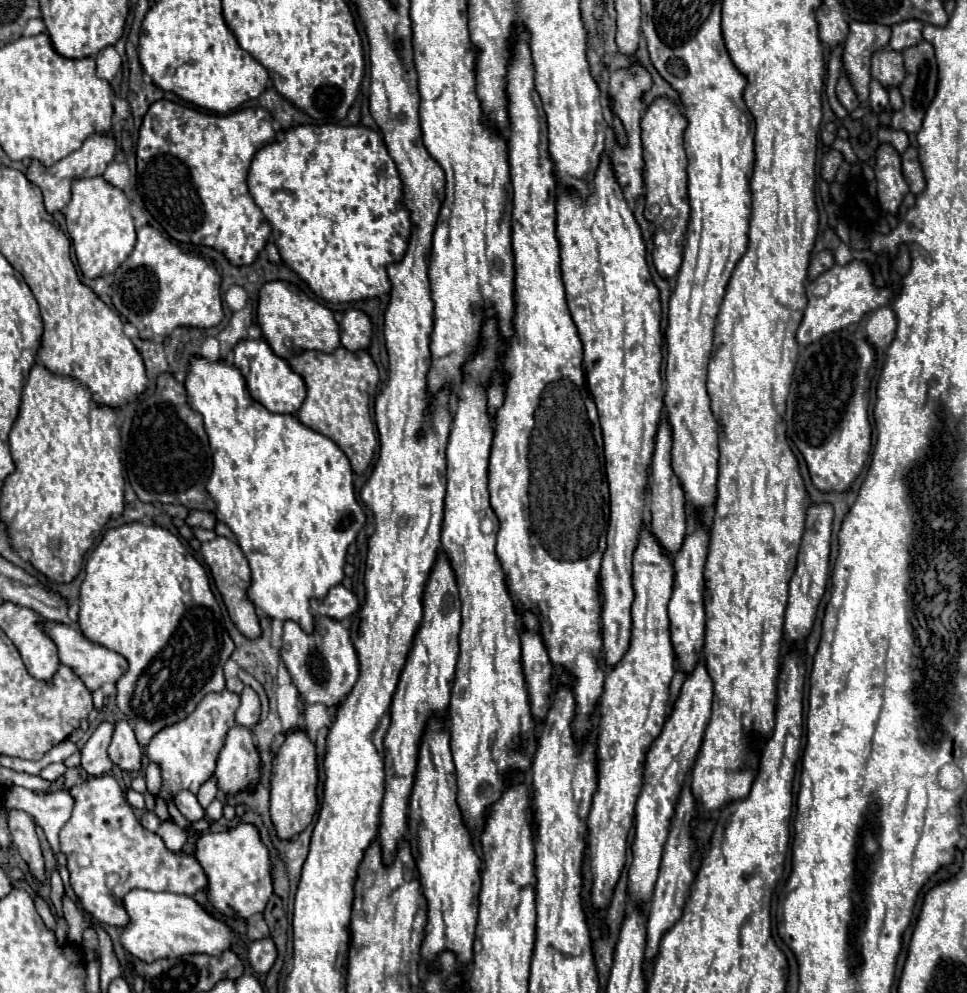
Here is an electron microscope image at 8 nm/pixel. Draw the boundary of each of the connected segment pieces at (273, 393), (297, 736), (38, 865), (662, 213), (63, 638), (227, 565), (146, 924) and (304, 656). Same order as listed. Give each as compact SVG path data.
M264 338L260 340L240 340L234 346L234 366L240 370L250 400L262 404L274 414L296 414L306 398L306 386L302 378L290 368L290 364L278 358Z
M298 730L284 738L280 748L276 750L276 776L272 780L272 796L270 796L270 818L278 838L292 840L300 832L308 828L312 816L316 812L316 748L310 742L308 734Z
M8 810L8 828L12 834L12 842L18 848L20 856L26 860L32 876L36 882L46 882L46 870L44 870L44 858L42 848L36 836L34 820L22 812L22 810Z
M656 98L642 116L642 150L644 150L644 186L646 186L646 202L644 216L654 226L654 266L662 278L670 282L670 290L674 290L674 280L678 268L682 264L682 248L690 218L690 204L686 196L686 152L684 152L684 128L686 118L666 98Z
M44 620L44 622L42 622L42 630L46 632L46 636L50 636L52 642L56 642L56 646L58 646L58 656L60 656L60 664L72 668L72 672L84 682L84 686L86 686L90 692L98 690L104 682L116 682L116 680L126 672L126 668L128 668L126 660L124 660L120 654L116 654L116 652L112 652L112 650L108 650L108 648L104 648L104 646L92 644L92 642L90 642L80 630L76 630L76 628L70 628L70 626L66 626L66 624L58 624L58 622L48 622L48 620Z
M216 536L214 540L210 542L202 542L200 546L200 554L202 558L206 560L210 572L212 572L212 578L214 578L214 584L218 588L218 592L222 594L222 600L226 604L226 610L230 614L230 620L236 624L236 628L244 634L244 636L250 636L250 638L258 638L260 636L260 622L258 622L258 616L256 616L256 608L254 604L248 600L246 596L246 590L250 586L250 568L248 568L248 562L240 550L240 546L230 540L230 538L224 538L224 536Z
M134 888L124 896L124 908L130 916L130 922L120 934L120 944L126 952L144 962L154 962L160 958L178 958L184 954L220 956L234 944L232 930L224 922L212 918L190 896Z
M326 616L316 618L316 628L312 634L306 634L296 622L288 620L284 624L280 656L292 684L298 688L298 694L306 704L324 704L328 708L338 706L350 694L350 688L358 678L358 656L350 642L348 630L338 620Z

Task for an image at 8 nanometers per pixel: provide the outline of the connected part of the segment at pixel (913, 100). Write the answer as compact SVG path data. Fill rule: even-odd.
M920 42L914 48L908 48L902 52L904 56L904 66L906 66L906 78L900 84L900 92L904 98L904 110L902 112L894 112L892 120L890 120L890 128L892 130L902 130L906 134L910 132L918 132L926 114L926 108L930 106L934 94L936 94L936 82L938 82L938 66L936 66L936 58L934 58L934 46L930 42Z

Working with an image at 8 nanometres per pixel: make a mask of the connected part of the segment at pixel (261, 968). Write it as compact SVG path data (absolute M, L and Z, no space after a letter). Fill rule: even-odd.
M264 938L258 942L252 942L248 948L248 960L250 966L254 968L254 972L268 972L276 960L276 946L272 942L272 938Z

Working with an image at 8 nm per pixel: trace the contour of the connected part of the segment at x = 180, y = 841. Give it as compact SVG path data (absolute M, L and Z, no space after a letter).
M174 822L160 824L160 828L156 830L156 834L164 840L164 844L166 844L166 848L170 852L178 852L184 846L184 842L186 842L186 830L182 830L180 826L176 826Z

